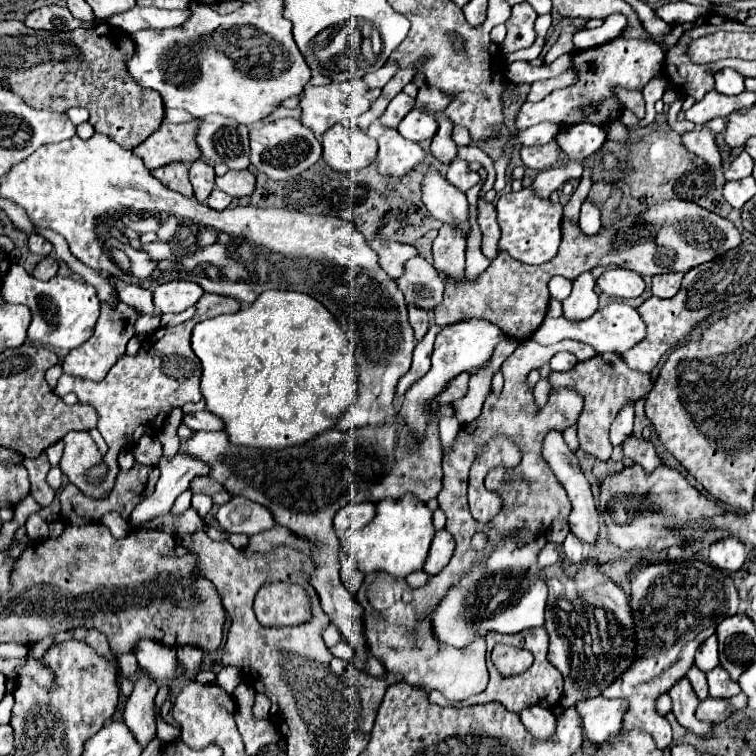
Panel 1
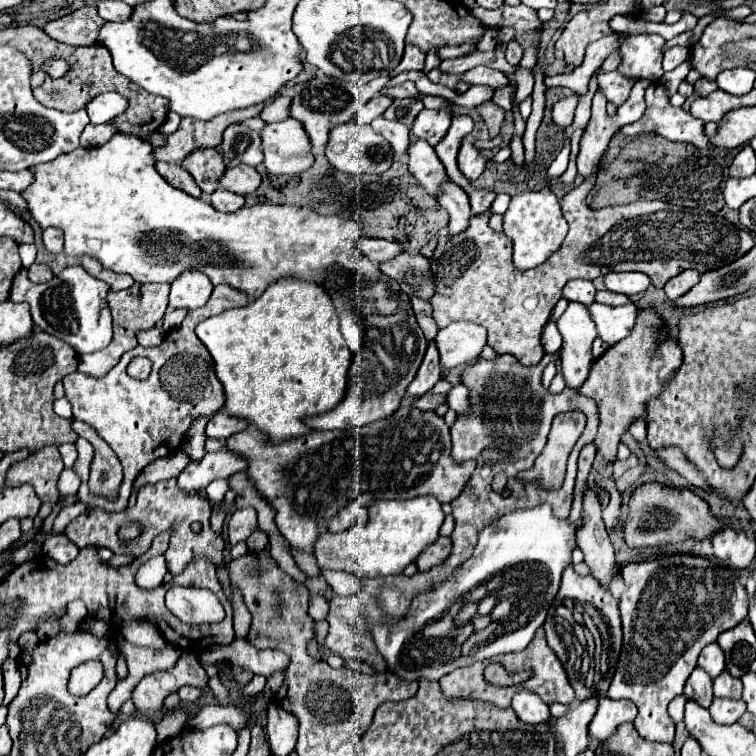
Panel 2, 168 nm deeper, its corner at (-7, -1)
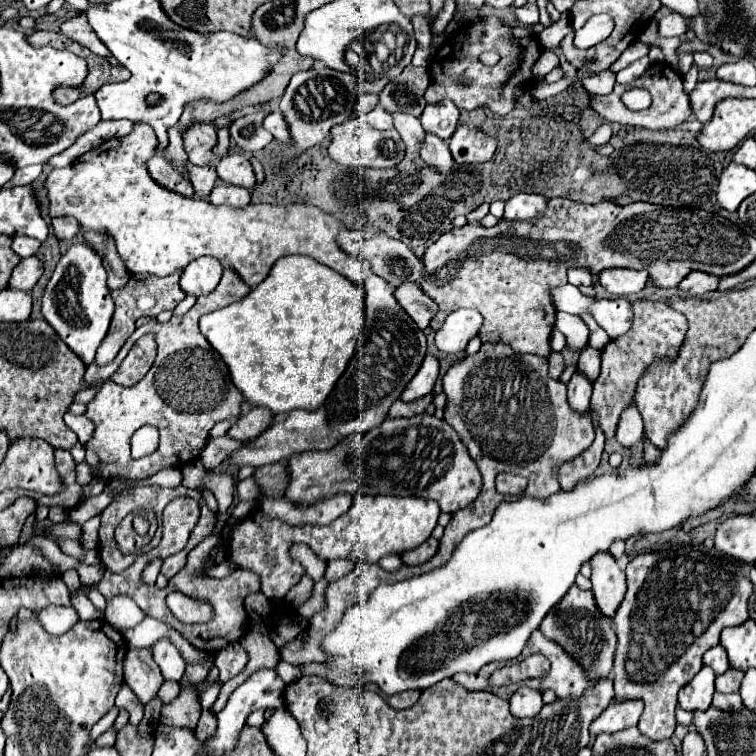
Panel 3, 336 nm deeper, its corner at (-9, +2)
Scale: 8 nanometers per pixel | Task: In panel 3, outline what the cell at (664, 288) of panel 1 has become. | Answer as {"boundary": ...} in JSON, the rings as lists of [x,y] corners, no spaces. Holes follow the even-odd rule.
{"boundary":[[[690,271],[690,275],[686,275],[680,283],[678,289],[686,295],[704,295],[708,291],[714,291],[718,285],[718,277],[708,275],[704,271]]]}

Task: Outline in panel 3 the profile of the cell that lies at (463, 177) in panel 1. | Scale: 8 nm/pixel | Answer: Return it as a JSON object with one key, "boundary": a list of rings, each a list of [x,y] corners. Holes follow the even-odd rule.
{"boundary":[[[460,125],[450,137],[450,151],[458,165],[480,165],[492,159],[496,151],[496,139],[478,129]]]}

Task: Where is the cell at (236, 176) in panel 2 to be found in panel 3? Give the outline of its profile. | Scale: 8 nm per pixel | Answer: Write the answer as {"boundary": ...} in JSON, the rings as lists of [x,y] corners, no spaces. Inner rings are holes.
{"boundary":[[[240,153],[222,157],[220,163],[216,165],[216,171],[218,171],[218,177],[224,183],[240,185],[240,187],[246,187],[248,191],[252,191],[254,185],[256,185],[254,169],[252,169],[250,161],[244,155],[240,155]]]}

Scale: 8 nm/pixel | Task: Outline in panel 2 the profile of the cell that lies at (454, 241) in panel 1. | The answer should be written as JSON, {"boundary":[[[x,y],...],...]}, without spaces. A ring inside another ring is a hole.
{"boundary":[[[452,180],[444,182],[444,186],[440,186],[440,198],[438,198],[440,206],[448,210],[450,214],[450,234],[460,234],[462,230],[468,228],[470,222],[470,204],[468,204],[468,194],[456,186]]]}

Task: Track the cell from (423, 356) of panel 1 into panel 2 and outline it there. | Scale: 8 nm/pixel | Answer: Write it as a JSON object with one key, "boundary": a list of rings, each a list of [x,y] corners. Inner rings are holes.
{"boundary":[[[430,342],[428,350],[426,350],[426,356],[424,356],[424,362],[422,362],[422,366],[418,368],[416,378],[410,382],[406,394],[408,394],[410,398],[420,398],[420,396],[426,394],[438,380],[440,380],[440,358],[438,358],[436,344]]]}

